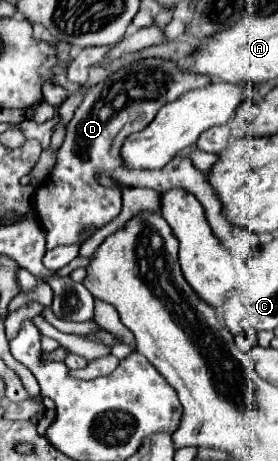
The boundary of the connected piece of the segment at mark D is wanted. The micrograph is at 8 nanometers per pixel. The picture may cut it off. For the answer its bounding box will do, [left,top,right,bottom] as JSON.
[34,58,260,256]

